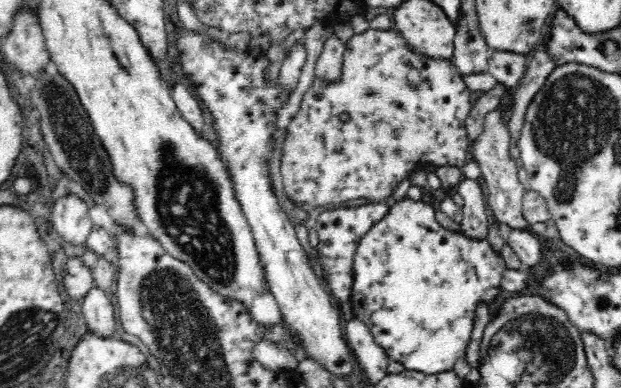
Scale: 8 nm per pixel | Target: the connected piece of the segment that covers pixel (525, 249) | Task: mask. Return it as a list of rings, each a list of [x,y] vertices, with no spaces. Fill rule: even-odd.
[[[498,223],[498,230],[500,230],[500,236],[504,242],[508,241],[516,251],[522,262],[522,267],[534,270],[538,266],[540,258],[544,256],[542,243],[535,237],[535,234],[529,232],[529,230],[514,230],[501,223]]]

